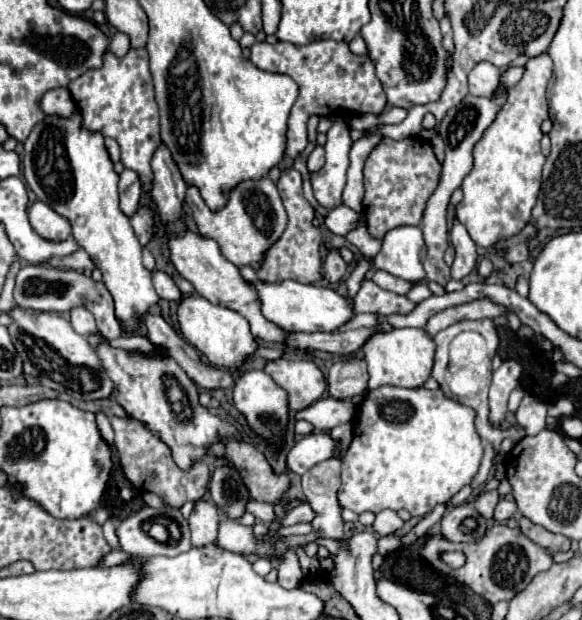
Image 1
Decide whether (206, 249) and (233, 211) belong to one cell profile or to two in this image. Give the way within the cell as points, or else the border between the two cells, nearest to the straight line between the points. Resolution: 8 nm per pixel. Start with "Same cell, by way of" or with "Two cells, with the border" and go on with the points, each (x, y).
Two cells, with the border (198, 233), (204, 238), (215, 240), (222, 254), (232, 264), (240, 267)

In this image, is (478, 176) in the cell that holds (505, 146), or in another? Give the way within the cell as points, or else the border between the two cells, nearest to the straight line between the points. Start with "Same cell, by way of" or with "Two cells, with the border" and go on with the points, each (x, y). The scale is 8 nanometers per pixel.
Same cell, by way of (494, 165)

